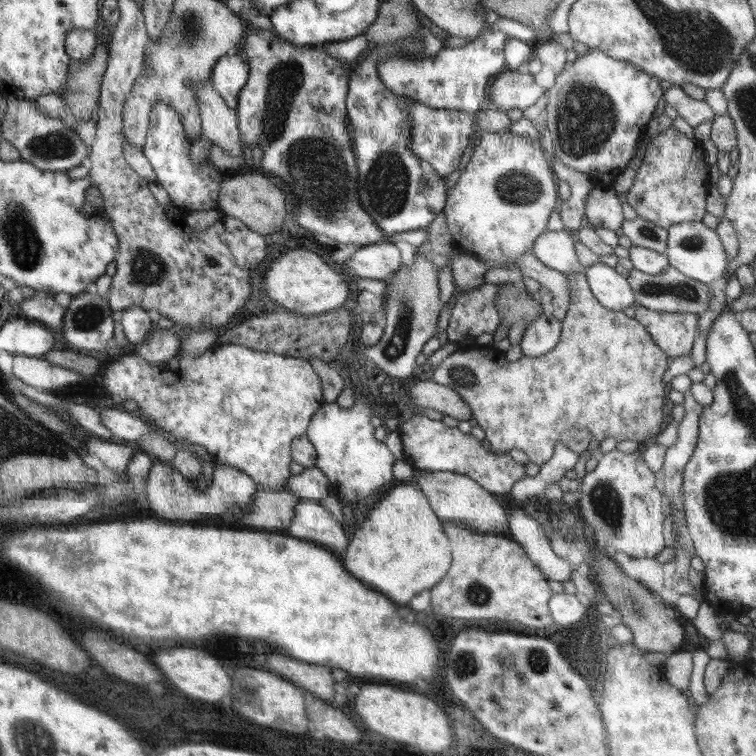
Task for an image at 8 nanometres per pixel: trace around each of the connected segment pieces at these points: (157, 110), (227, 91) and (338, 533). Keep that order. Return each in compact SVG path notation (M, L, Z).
M157 103L152 108L147 142L141 148L156 173L155 182L162 184L175 206L182 206L186 212L195 210L218 211L219 185L228 172L212 165L210 160L195 165L192 162L191 147L191 138L186 135L179 112L176 112L168 104Z
M238 53L224 55L215 64L210 79L228 106L232 110L236 110L239 92L243 90L250 79L250 64L244 62Z
M300 500L295 504L294 518L286 532L302 540L318 542L332 550L346 548L348 544L344 528L330 516L330 511L320 506L320 501Z

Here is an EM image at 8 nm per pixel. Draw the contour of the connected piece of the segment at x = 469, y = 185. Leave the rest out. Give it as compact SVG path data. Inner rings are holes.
M509 129L485 132L478 138L464 172L447 194L445 213L454 241L453 246L491 267L512 267L515 260L528 252L534 246L535 240L548 228L546 222L558 204L556 179L557 176L554 176L554 172L548 168L544 160L544 152L533 138L516 136Z

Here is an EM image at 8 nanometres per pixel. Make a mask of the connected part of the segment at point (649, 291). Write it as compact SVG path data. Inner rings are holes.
M669 264L660 274L646 274L632 269L627 280L635 291L637 305L652 309L655 312L694 313L700 315L710 305L711 293L707 284L682 274L677 268Z

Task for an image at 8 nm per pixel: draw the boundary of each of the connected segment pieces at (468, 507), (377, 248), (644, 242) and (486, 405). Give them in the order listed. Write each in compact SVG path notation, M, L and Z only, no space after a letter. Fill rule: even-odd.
M413 467L416 475L412 477L418 487L428 497L436 516L454 522L475 532L494 533L509 536L508 512L502 507L495 494L488 492L475 480L463 474L450 471L427 471Z
M384 240L372 245L356 247L345 263L345 268L352 270L356 278L374 278L384 280L392 272L400 270L401 252L395 242Z
M642 217L632 220L624 219L620 228L624 236L628 236L634 246L656 249L666 254L668 231L654 222Z
M584 272L568 273L566 275L567 281L569 282L569 293L572 304L570 304L566 317L562 320L562 336L560 336L560 342L550 352L542 354L542 356L523 356L516 361L507 361L505 357L506 353L496 348L482 348L480 350L464 350L459 348L459 350L445 358L432 372L432 381L456 389L456 392L459 392L459 395L470 405L471 411L474 413L473 417L477 420L476 424L485 432L485 443L487 447L491 450L496 450L496 452L508 452L514 448L523 450L528 457L528 462L534 462L534 464L538 465L544 464L552 458L556 448L556 442L562 442L566 448L579 454L590 448L592 440L602 442L606 438L614 438L621 446L644 446L654 441L655 437L662 432L660 424L664 422L662 408L664 408L664 402L666 402L666 386L664 386L662 381L664 372L669 367L666 362L669 356L664 349L652 341L652 336L648 333L647 328L644 328L634 317L628 317L623 311L616 312L600 305L594 293L591 291Z

